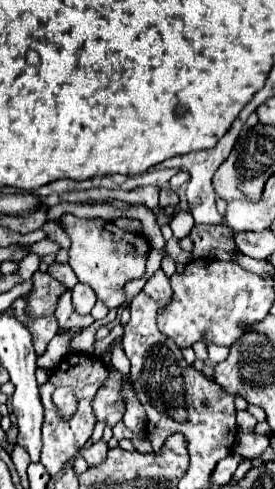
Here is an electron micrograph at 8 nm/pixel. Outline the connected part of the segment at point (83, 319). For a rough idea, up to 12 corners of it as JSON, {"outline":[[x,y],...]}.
{"outline":[[69,290],[59,296],[55,318],[61,328],[87,328],[93,316],[75,314]]}

